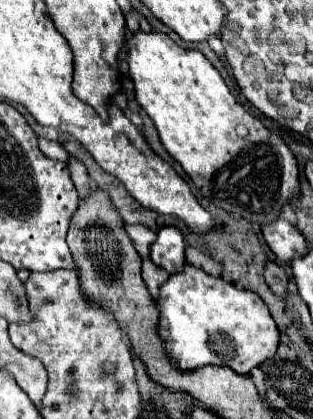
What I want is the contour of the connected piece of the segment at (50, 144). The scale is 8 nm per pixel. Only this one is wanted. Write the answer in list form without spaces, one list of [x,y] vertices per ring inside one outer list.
[[[38,138],[38,144],[41,152],[50,159],[58,159],[61,162],[67,163],[69,154],[58,142],[50,141],[44,138]]]

